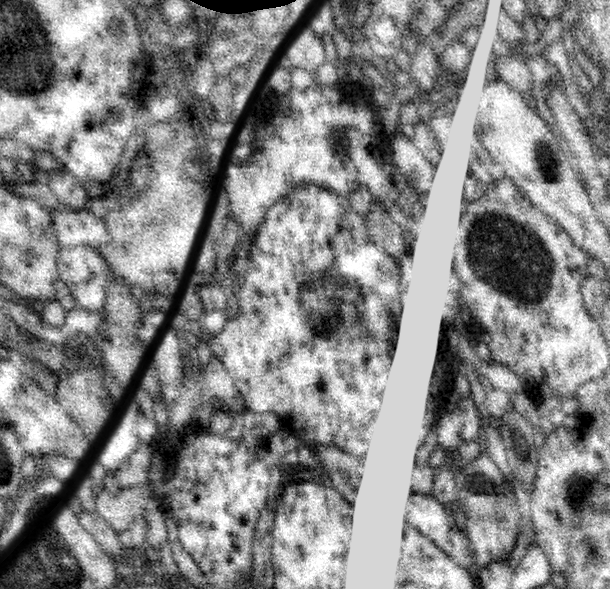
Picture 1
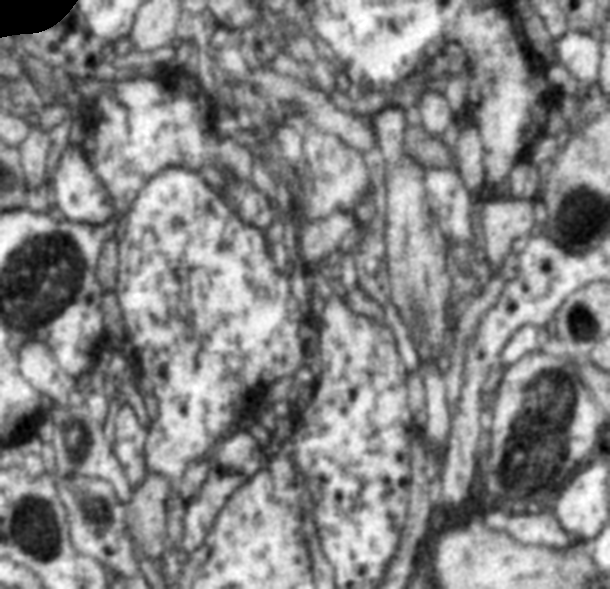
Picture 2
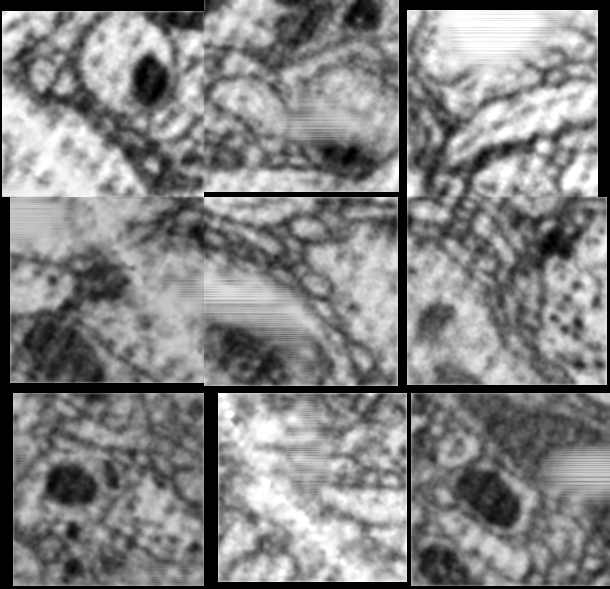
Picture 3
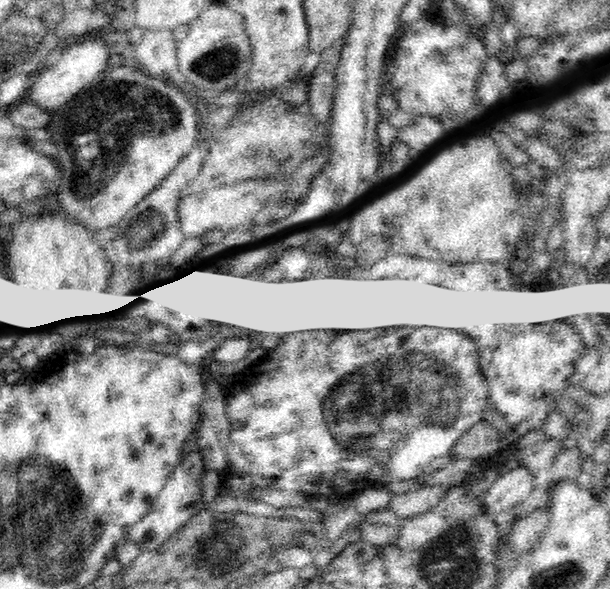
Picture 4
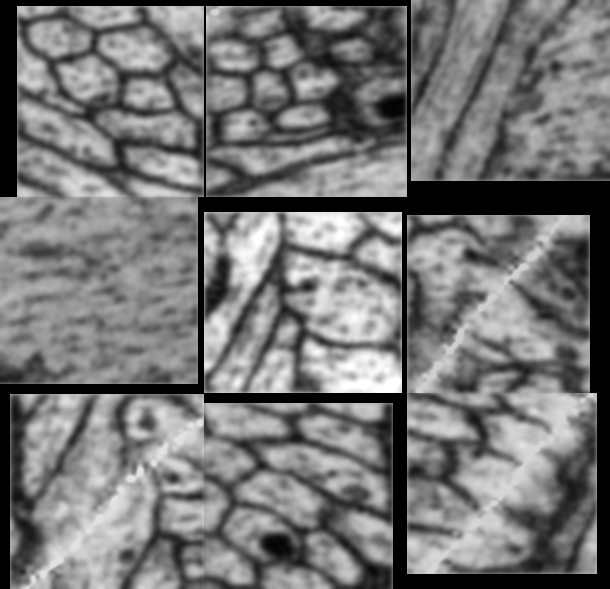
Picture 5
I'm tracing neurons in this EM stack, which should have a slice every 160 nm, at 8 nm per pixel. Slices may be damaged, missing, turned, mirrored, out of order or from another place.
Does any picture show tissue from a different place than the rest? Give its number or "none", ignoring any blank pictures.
5

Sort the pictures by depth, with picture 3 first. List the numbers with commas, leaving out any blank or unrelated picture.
3, 4, 1, 2

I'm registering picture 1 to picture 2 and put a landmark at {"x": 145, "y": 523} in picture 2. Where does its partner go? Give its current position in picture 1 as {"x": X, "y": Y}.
{"x": 470, "y": 514}

